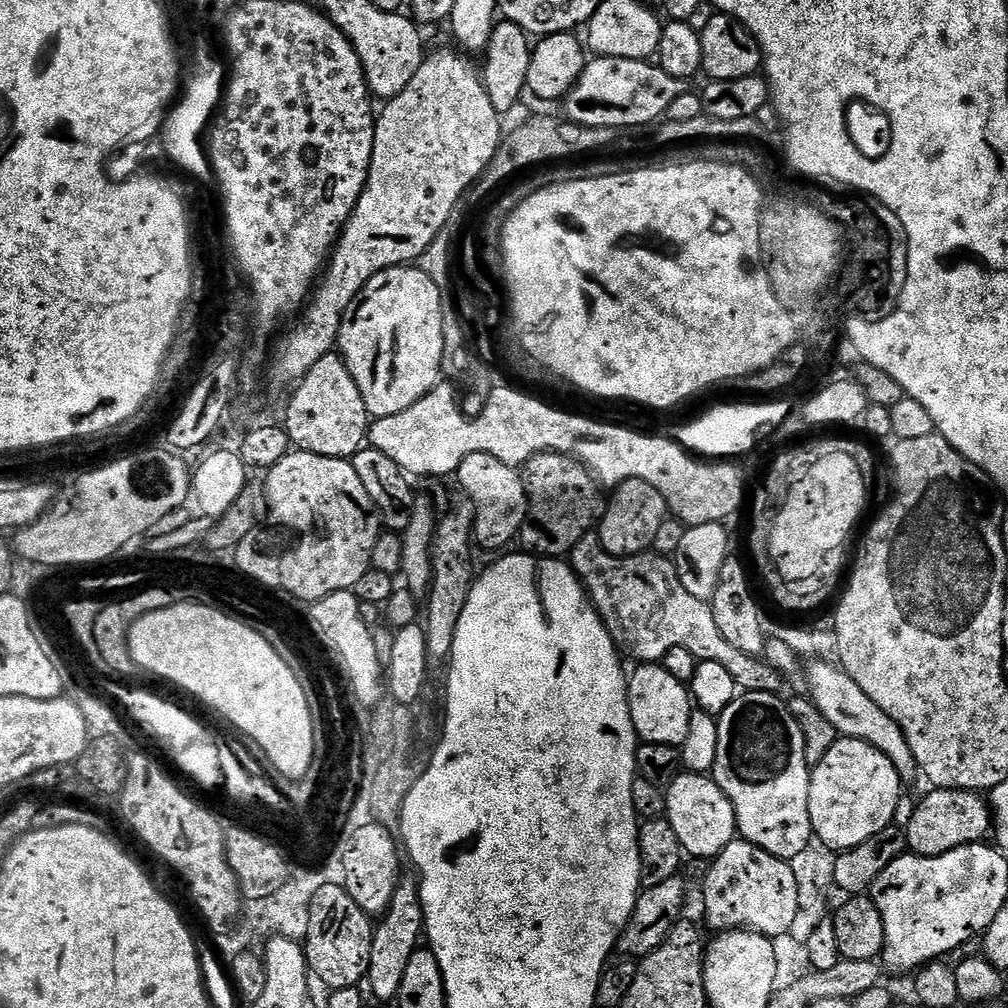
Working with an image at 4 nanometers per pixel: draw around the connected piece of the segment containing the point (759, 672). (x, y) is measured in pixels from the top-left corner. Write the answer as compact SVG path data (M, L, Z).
M589 534L572 547L570 567L595 604L596 613L612 635L612 641L625 657L633 656L636 662L660 662L666 650L682 646L682 650L690 650L697 661L709 660L726 666L737 689L777 691L775 669L761 657L734 650L734 646L722 638L722 630L718 630L714 622L711 603L694 598L694 594L682 586L675 563L667 555L649 550L633 556L615 556L600 545L599 535Z

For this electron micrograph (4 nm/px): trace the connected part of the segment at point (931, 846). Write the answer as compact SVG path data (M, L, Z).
M937 788L929 796L919 797L914 818L906 830L909 849L918 856L941 856L967 844L979 844L989 835L993 814L989 801L981 793L957 788Z

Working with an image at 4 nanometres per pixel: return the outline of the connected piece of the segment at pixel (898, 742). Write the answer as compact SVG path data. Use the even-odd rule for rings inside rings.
M819 658L813 661L806 668L810 699L816 703L818 710L822 710L822 714L826 714L836 733L850 740L864 740L886 754L886 758L894 762L894 770L898 770L901 781L908 782L918 776L916 759L910 750L910 742L906 742L906 734L902 734L902 726L898 726L898 722L894 722L882 706L866 698L866 694L862 694L862 686L858 686L858 682L854 682L854 678L850 678L843 668Z

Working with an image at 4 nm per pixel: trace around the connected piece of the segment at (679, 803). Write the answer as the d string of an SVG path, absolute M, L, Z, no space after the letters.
M681 771L673 778L666 789L668 811L666 819L674 826L674 834L678 834L678 842L685 853L701 856L704 862L711 861L730 842L737 839L736 815L734 806L711 775L699 772Z

